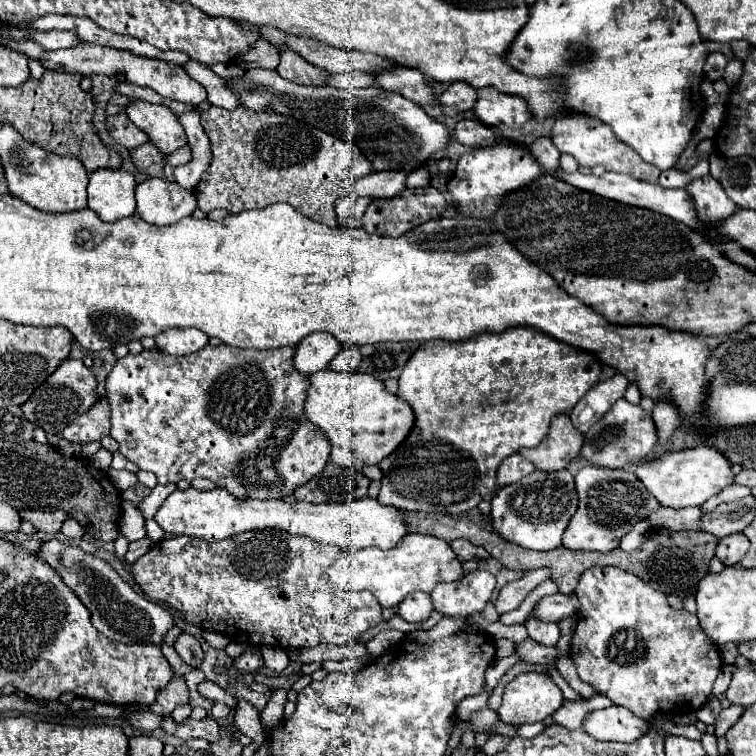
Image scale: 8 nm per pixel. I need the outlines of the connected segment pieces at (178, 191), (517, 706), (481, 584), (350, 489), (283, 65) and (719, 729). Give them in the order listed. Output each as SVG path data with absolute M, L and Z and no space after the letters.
M148 178L136 186L136 212L150 224L168 226L196 210L196 196L176 182Z
M528 672L516 676L506 688L498 716L504 724L520 726L542 722L564 704L562 690L548 674Z
M486 570L464 574L456 582L440 582L432 590L432 602L444 616L470 616L482 612L492 596L496 578Z
M328 462L326 468L314 476L314 480L296 488L296 500L306 500L312 504L320 502L346 502L366 498L368 478L362 472L352 472L348 468L338 468Z
M280 44L280 64L278 74L282 74L286 80L304 84L304 86L326 86L330 72L324 72L322 68L306 62L296 50L292 50L288 44Z
M730 706L730 708L724 708L720 714L718 714L718 718L716 718L716 736L720 738L720 736L724 736L736 722L738 722L738 718L742 716L742 712L744 712L744 708L742 706Z

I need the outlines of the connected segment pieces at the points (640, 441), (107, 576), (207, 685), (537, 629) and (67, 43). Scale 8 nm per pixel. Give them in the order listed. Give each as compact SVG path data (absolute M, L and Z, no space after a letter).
M620 398L608 410L608 414L584 434L584 446L580 454L590 464L596 464L596 466L624 468L630 464L638 464L642 458L646 458L648 452L656 448L656 444L658 444L658 432L652 416L646 410L642 410L642 406L634 406L628 400Z
M60 540L44 542L40 552L36 554L54 570L58 570L62 574L62 580L66 580L66 584L78 594L78 598L82 598L86 608L90 608L94 628L100 634L122 644L154 644L158 648L162 646L166 632L174 626L172 614L166 608L134 592L132 586L122 580L122 576L110 564L98 560L88 552L82 552L80 548L62 544Z
M202 682L200 686L198 686L198 692L204 696L204 698L208 698L208 700L214 700L214 702L222 702L222 704L226 704L230 710L236 710L238 708L238 702L236 702L236 698L232 696L232 694L228 694L226 690L222 690L218 684L214 684L214 682Z
M530 616L526 620L526 628L528 628L530 638L534 638L536 642L540 642L544 646L556 646L560 640L560 628L554 622L544 622L540 618Z
M34 32L34 42L46 50L62 50L78 46L78 36L74 32Z

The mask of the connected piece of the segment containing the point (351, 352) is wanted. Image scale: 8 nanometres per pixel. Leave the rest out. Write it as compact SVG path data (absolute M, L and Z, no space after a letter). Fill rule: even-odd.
M344 346L340 354L330 362L330 368L338 372L352 372L360 368L360 362L362 362L362 354L358 346Z

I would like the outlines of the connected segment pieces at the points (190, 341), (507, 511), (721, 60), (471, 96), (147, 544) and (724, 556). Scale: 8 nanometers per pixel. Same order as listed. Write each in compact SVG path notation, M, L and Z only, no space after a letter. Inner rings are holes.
M168 328L156 336L156 346L166 354L186 356L202 350L208 344L208 336L196 328Z
M568 470L532 472L520 482L498 488L492 498L492 524L506 540L530 550L554 550L562 544L562 534L578 506L574 476Z
M714 52L714 54L710 54L708 60L706 60L704 74L706 74L708 80L718 80L718 78L722 78L724 68L726 68L726 56L720 54L720 52Z
M454 82L450 84L450 88L438 98L442 112L446 116L454 116L466 110L472 110L476 104L476 96L478 90L474 86L470 86L468 82Z
M146 536L146 538L142 538L142 540L130 542L130 548L128 548L126 560L128 560L130 564L134 564L140 556L144 556L146 552L150 552L150 550L152 550L152 546L154 546L154 542L152 542L148 536Z
M734 534L734 536L728 536L728 538L722 538L718 542L718 552L716 556L726 564L726 566L736 566L742 556L748 552L750 548L750 542L746 540L744 534Z

